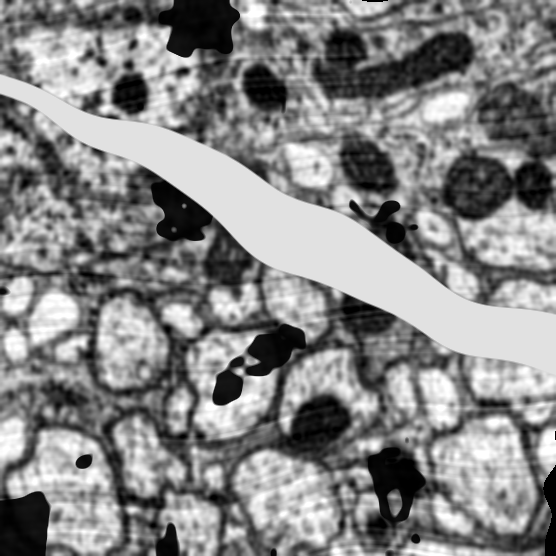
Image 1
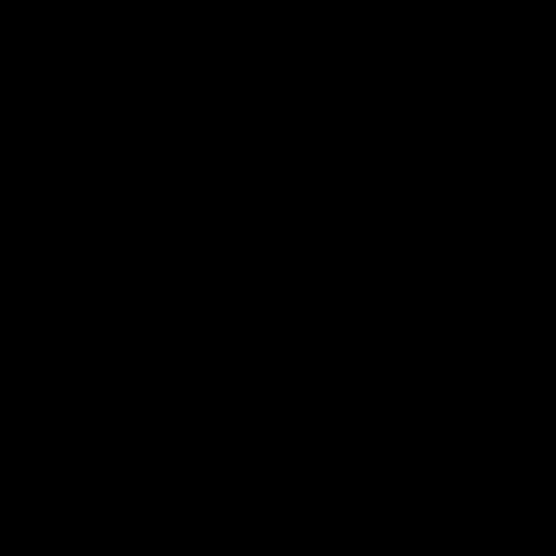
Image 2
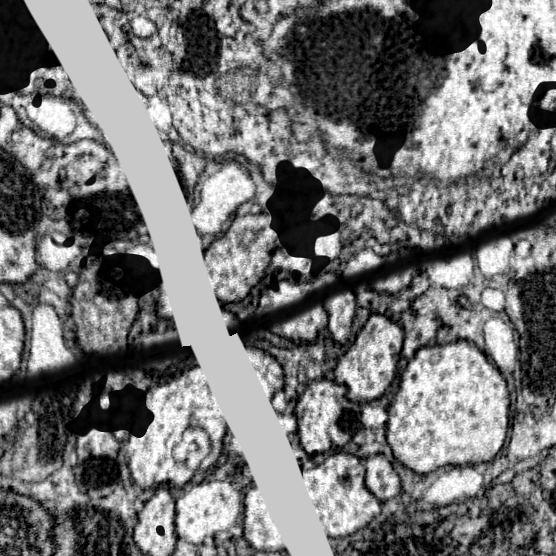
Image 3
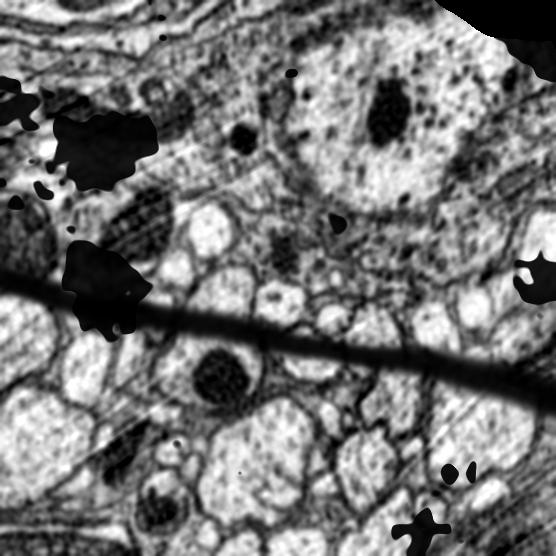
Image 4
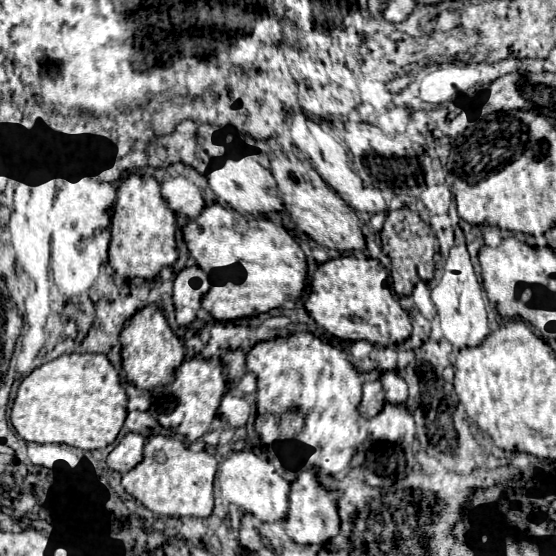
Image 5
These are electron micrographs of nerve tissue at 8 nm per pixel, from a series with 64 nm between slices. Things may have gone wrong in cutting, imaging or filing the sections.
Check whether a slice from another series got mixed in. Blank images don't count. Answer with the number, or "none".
none

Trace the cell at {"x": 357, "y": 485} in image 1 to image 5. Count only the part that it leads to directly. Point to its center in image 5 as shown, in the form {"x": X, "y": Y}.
{"x": 394, "y": 389}

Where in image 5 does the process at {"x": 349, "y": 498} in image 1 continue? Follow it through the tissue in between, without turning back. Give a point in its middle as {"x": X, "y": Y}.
{"x": 371, "y": 399}

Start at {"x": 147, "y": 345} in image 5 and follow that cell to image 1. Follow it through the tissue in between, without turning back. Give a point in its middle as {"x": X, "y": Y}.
{"x": 145, "y": 464}

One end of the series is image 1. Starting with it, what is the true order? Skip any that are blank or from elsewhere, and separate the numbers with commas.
1, 4, 3, 5

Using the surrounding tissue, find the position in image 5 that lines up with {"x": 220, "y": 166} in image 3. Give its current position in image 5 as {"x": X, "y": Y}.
{"x": 314, "y": 118}

